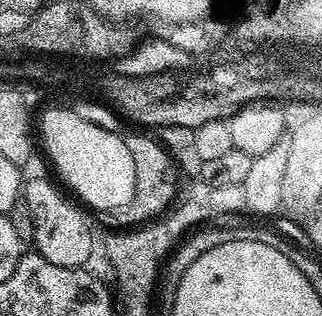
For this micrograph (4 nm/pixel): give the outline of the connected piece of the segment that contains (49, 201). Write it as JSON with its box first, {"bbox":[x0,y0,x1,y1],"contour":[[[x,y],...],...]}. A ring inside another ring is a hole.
{"bbox":[21,178,91,267],"contour":[[[28,178],[21,192],[35,226],[34,250],[53,265],[83,267],[91,259],[91,227],[87,219],[47,179]]]}

